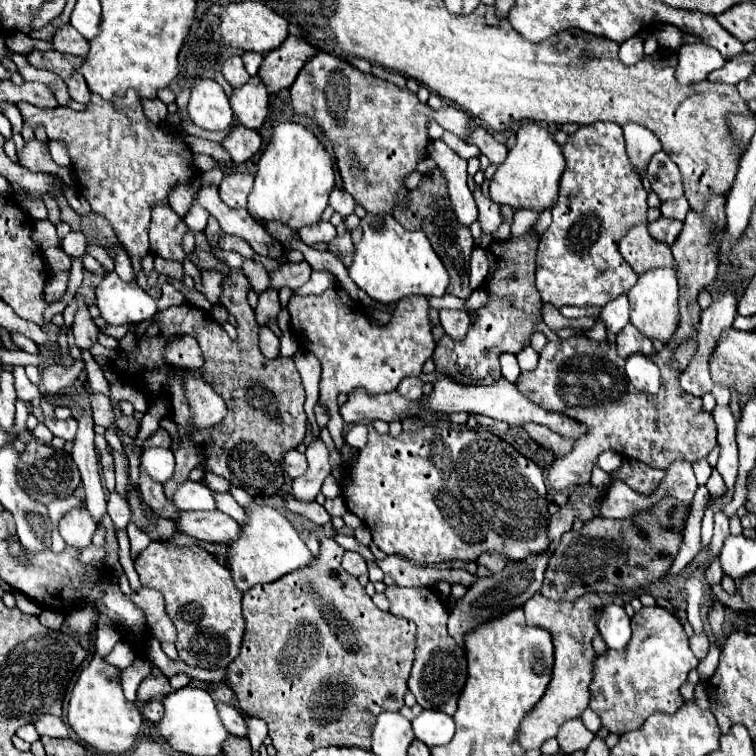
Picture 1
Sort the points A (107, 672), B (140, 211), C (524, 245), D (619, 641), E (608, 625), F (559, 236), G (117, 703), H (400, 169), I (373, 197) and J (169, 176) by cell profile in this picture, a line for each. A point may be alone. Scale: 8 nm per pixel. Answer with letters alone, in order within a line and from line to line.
A G
B J
C
D E
F
H I

